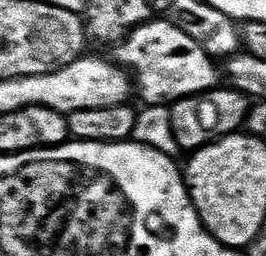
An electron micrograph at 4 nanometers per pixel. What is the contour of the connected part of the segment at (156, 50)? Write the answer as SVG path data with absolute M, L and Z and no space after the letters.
M152 19L144 25L139 25L130 35L118 45L114 46L114 60L133 78L134 88L144 97L146 104L170 106L172 103L195 97L199 93L208 93L216 88L221 81L221 69L217 66L216 58L210 57L207 52L197 43L197 39L189 39L181 27L177 27L170 19Z

